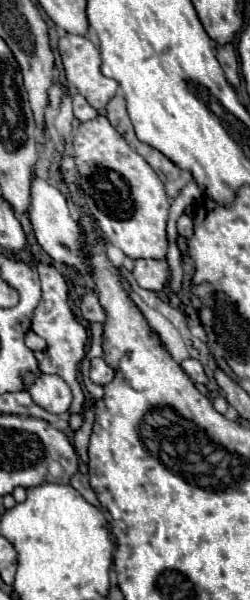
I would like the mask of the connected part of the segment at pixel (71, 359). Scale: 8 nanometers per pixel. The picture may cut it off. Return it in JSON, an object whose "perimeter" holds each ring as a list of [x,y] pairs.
{"perimeter":[[[36,262],[36,270],[38,270],[40,282],[42,282],[42,300],[36,306],[36,310],[34,310],[32,330],[40,338],[46,340],[46,344],[48,344],[46,346],[46,356],[56,366],[56,374],[60,378],[64,378],[64,382],[72,390],[74,400],[72,400],[70,410],[66,414],[58,416],[58,418],[66,420],[70,414],[82,414],[84,412],[84,404],[86,404],[84,390],[78,384],[78,364],[84,358],[84,348],[88,344],[88,330],[76,320],[76,316],[74,316],[74,312],[72,312],[72,308],[68,304],[68,282],[66,282],[66,278],[54,266],[48,266],[48,264],[42,264],[42,262]]]}

